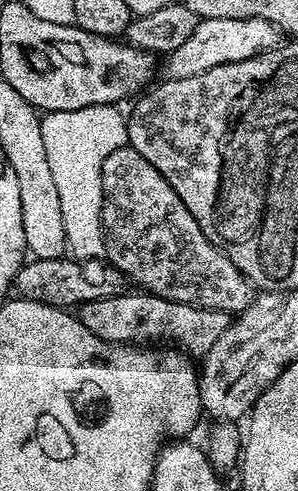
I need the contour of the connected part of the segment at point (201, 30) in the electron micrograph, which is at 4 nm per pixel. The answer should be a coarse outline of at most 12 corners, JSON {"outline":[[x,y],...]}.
{"outline":[[212,18],[169,53],[188,78],[279,47],[264,18]]}

